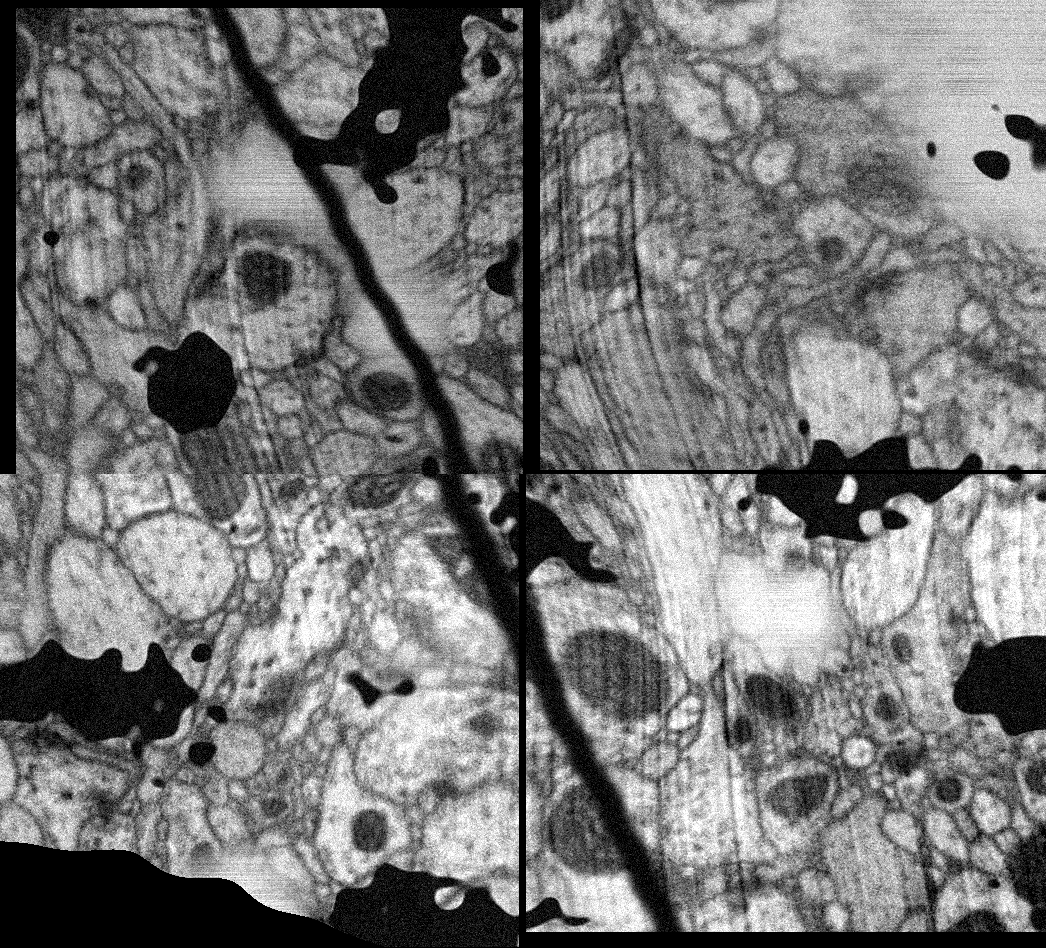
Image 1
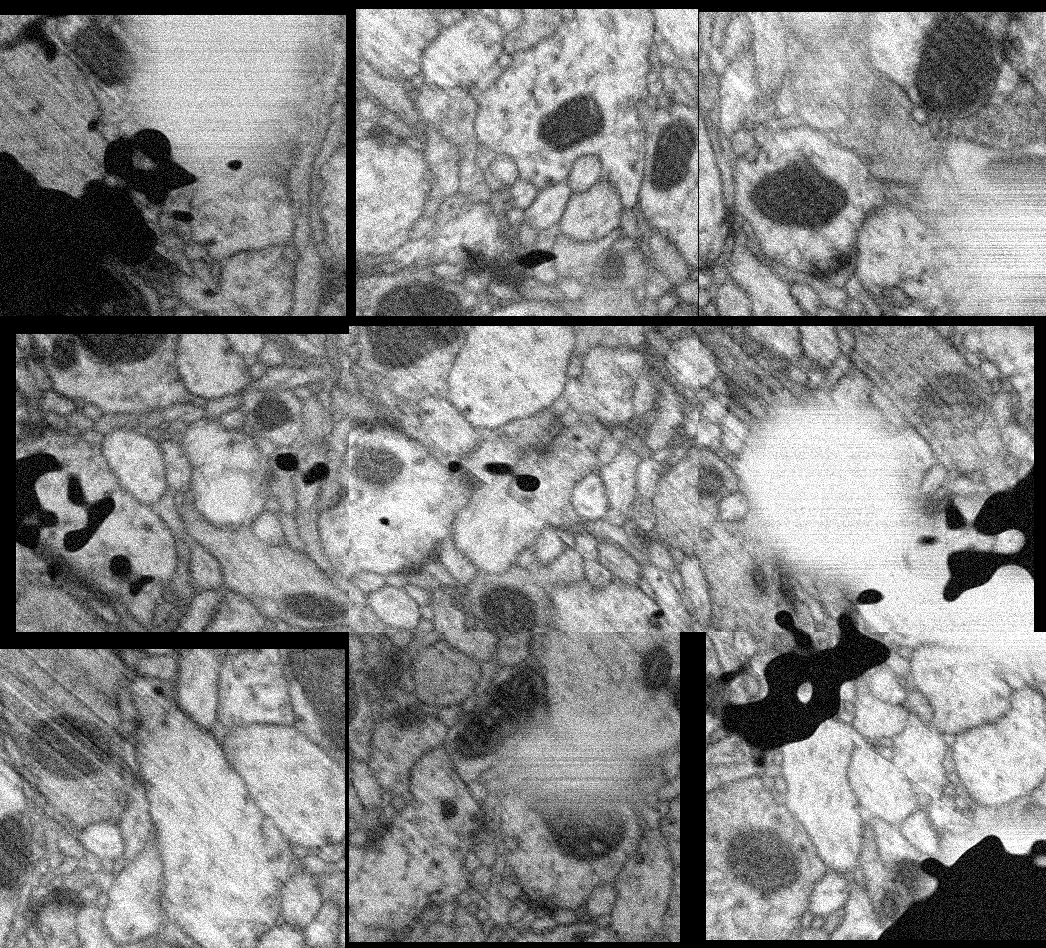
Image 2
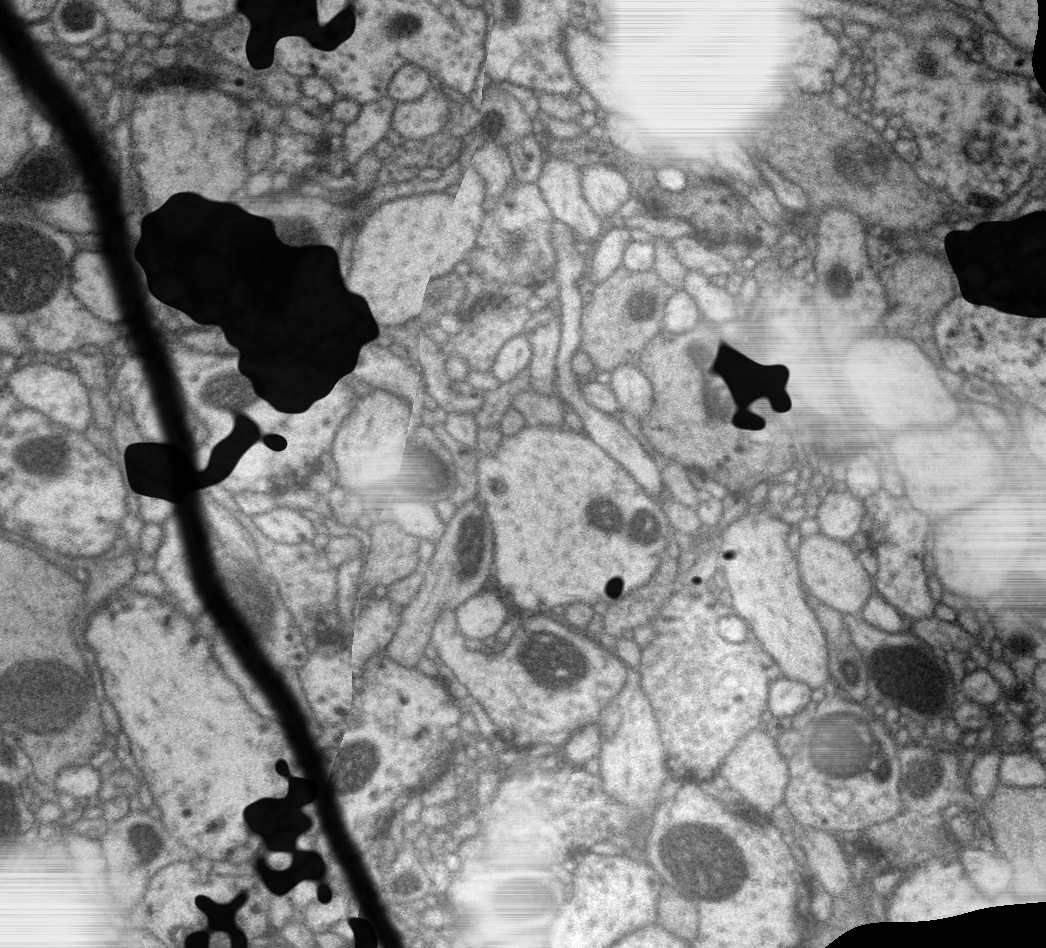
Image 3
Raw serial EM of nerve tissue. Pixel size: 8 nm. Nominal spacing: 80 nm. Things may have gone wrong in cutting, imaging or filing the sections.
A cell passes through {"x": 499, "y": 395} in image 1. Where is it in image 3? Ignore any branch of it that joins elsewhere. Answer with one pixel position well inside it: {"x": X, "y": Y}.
{"x": 548, "y": 411}

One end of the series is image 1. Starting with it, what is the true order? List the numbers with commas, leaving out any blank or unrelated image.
1, 2, 3

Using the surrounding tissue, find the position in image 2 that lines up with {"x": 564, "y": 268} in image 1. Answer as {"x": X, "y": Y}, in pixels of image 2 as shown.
{"x": 686, "y": 467}

